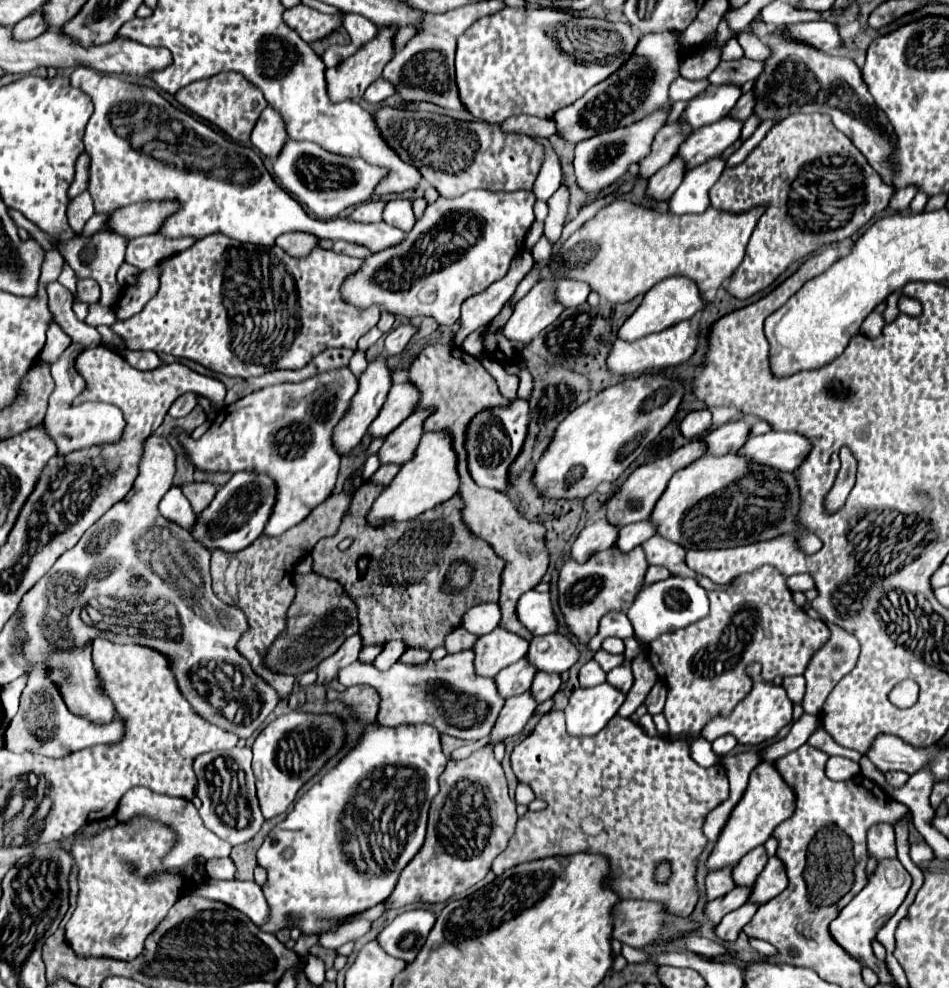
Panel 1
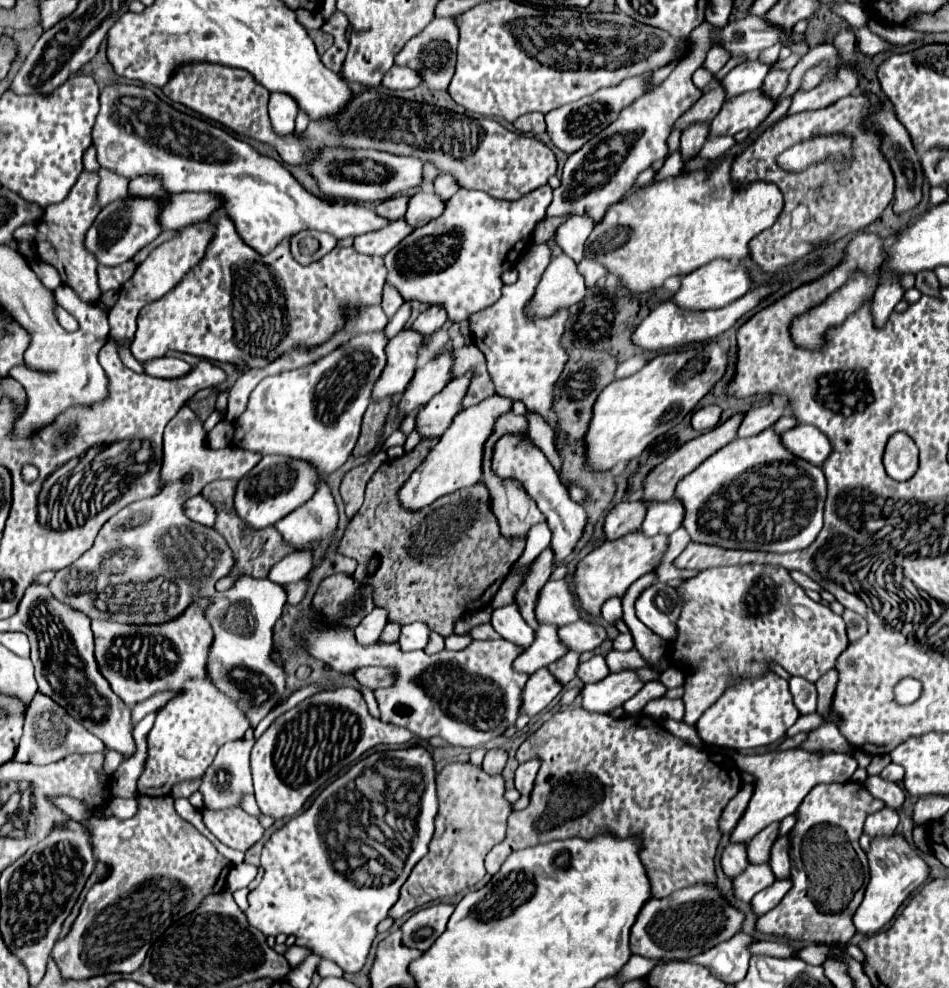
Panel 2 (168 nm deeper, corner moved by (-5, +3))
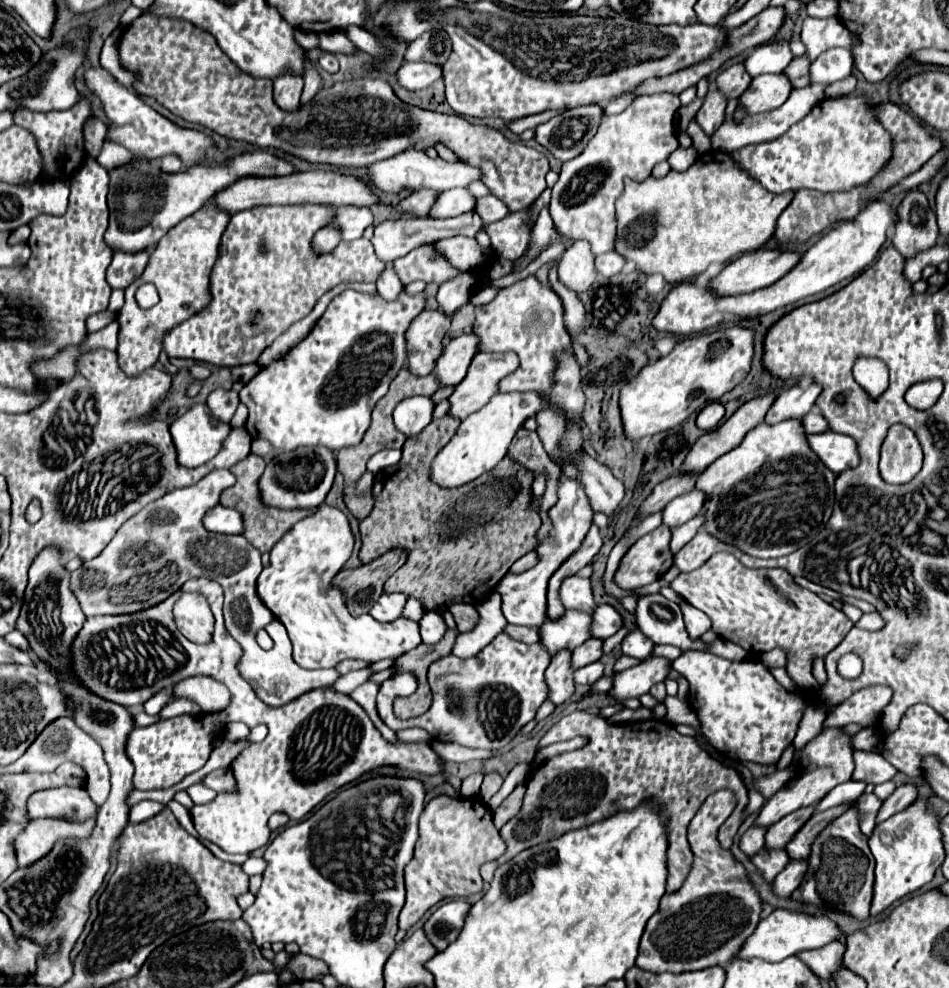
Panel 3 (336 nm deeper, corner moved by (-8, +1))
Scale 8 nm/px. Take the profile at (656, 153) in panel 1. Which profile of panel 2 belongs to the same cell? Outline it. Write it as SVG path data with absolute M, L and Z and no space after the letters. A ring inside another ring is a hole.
M719 86L719 88L713 88L713 90L707 90L703 92L703 96L697 100L697 104L693 106L693 110L687 110L677 122L675 126L679 128L685 128L687 124L693 124L697 120L711 120L713 116L717 116L717 112L721 110L725 102L725 88Z

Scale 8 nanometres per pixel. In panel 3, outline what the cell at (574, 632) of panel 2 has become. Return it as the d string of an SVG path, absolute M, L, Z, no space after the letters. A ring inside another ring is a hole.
M604 604L594 610L592 624L590 624L590 638L606 640L612 634L616 634L620 628L622 628L622 618L612 606Z

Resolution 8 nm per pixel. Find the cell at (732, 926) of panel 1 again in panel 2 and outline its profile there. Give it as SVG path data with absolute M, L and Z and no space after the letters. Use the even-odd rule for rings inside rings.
M791 878L775 880L769 888L761 890L761 892L751 900L753 912L755 912L755 914L765 914L765 912L769 912L771 908L775 908L775 906L781 902L781 898L787 894L789 888L791 888Z

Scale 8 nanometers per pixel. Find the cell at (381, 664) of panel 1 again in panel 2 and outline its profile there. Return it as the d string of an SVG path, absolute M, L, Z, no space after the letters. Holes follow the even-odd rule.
M421 622L405 624L399 636L399 644L403 650L423 650L429 642L429 628Z

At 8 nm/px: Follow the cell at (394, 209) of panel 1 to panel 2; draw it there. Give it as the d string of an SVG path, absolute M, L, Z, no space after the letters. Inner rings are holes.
M417 192L409 200L405 218L413 228L419 228L425 226L429 220L441 216L443 210L445 210L445 200L441 196L437 196L435 192Z

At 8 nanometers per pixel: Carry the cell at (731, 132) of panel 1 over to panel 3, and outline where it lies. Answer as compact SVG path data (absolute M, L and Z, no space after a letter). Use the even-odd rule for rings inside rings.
M764 74L754 78L738 98L738 108L746 114L762 114L780 108L790 96L790 82L784 74Z

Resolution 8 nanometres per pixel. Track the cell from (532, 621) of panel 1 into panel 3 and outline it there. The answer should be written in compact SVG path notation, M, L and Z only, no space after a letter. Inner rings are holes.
M570 576L560 586L560 600L566 610L578 610L584 614L592 614L596 604L590 590L590 580Z

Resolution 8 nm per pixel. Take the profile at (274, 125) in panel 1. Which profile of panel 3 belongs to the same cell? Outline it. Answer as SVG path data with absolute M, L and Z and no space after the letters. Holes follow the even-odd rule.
M276 78L274 82L274 102L284 112L296 112L300 108L300 94L302 94L302 78Z

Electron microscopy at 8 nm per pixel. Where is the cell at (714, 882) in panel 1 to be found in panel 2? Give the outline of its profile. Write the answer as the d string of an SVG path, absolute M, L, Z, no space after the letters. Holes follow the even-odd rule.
M727 844L723 854L721 854L721 868L729 878L735 878L737 874L741 874L745 870L745 866L749 864L747 860L747 848L745 844Z

